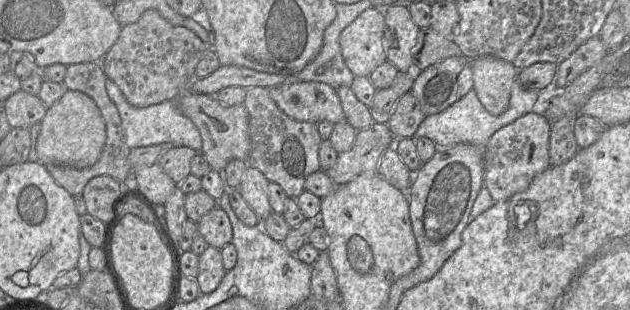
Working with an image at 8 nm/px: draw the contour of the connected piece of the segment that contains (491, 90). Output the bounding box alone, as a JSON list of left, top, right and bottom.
[470,56,518,116]

